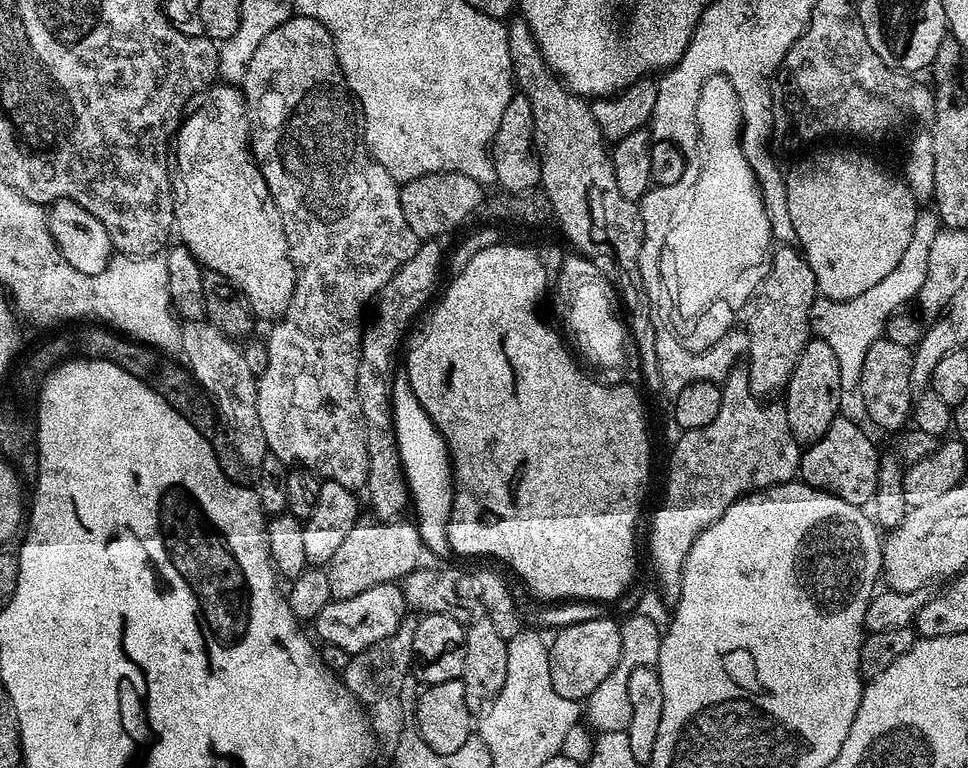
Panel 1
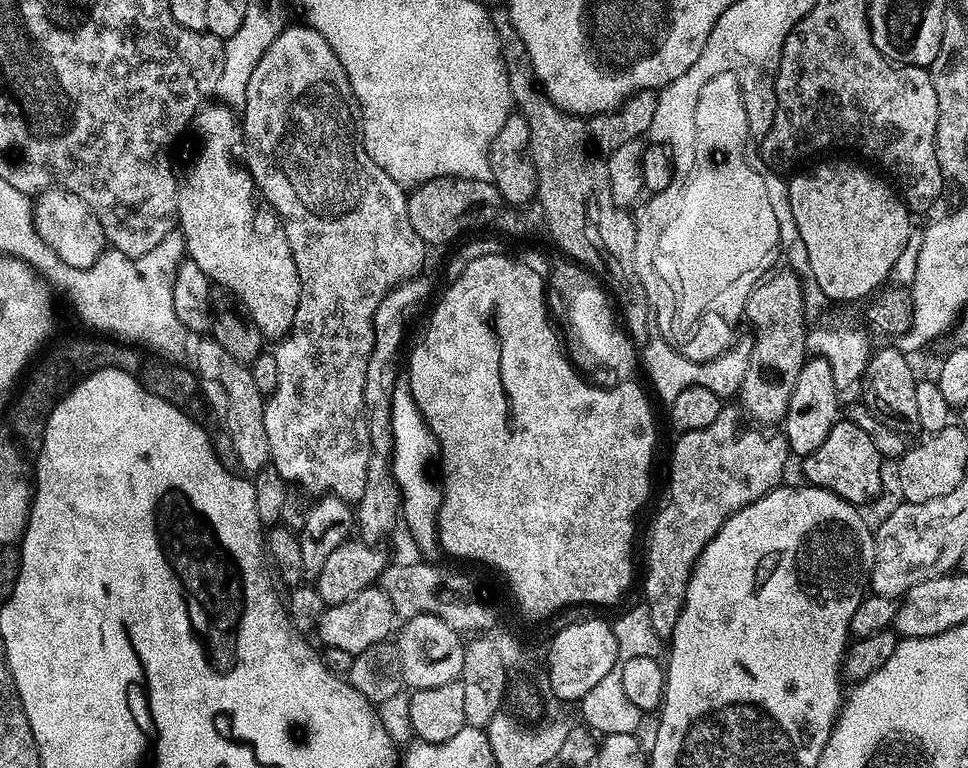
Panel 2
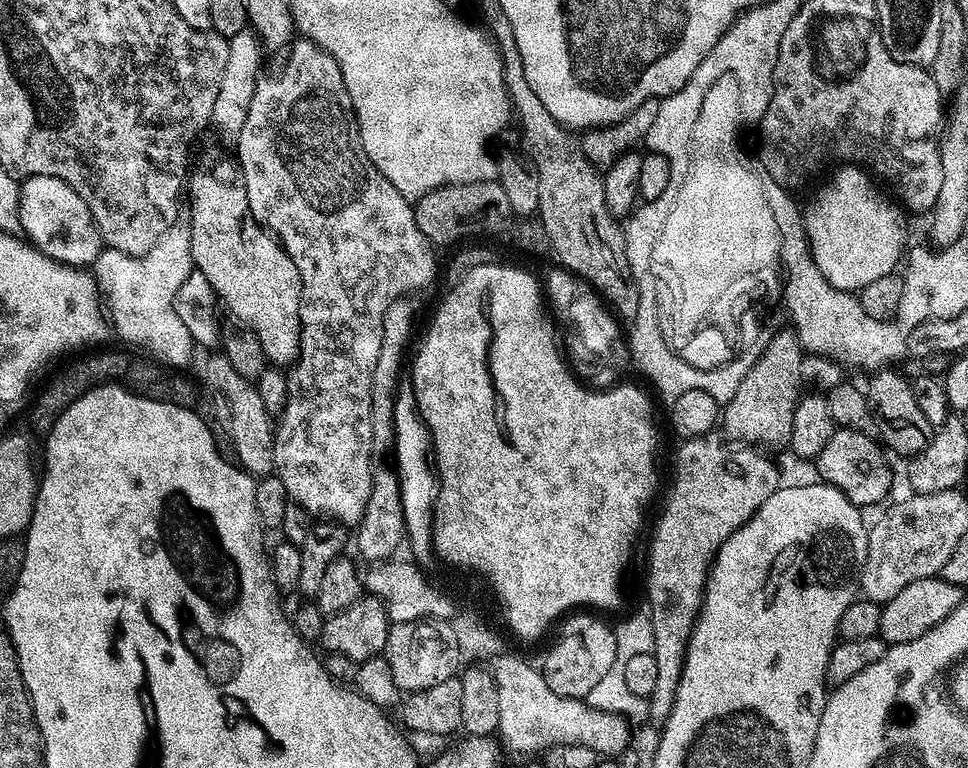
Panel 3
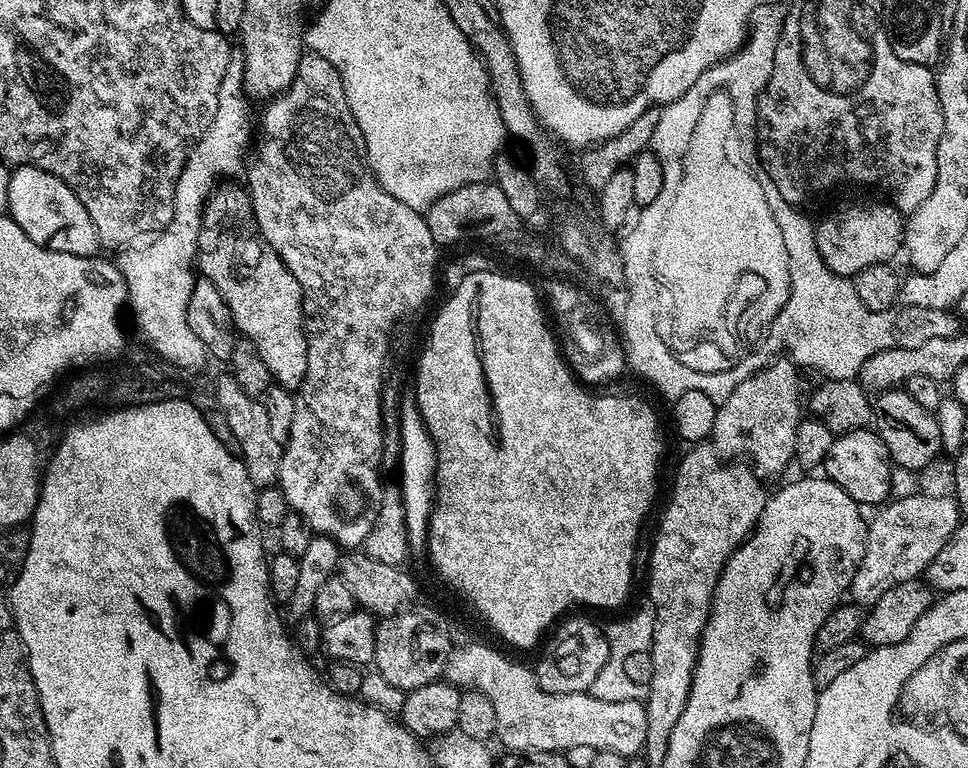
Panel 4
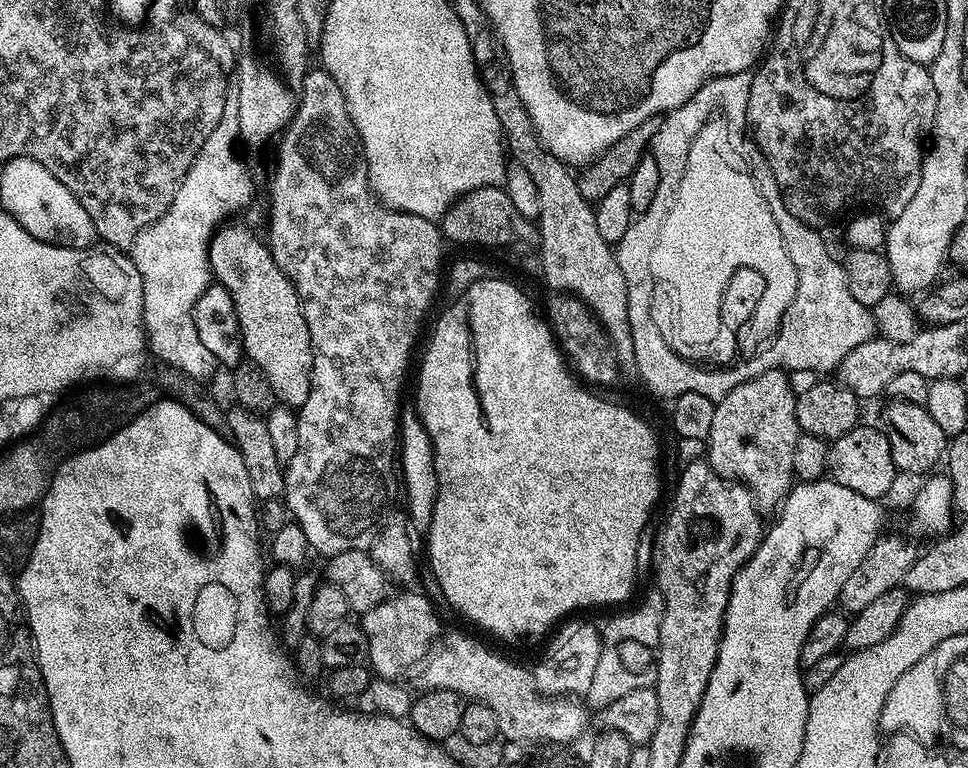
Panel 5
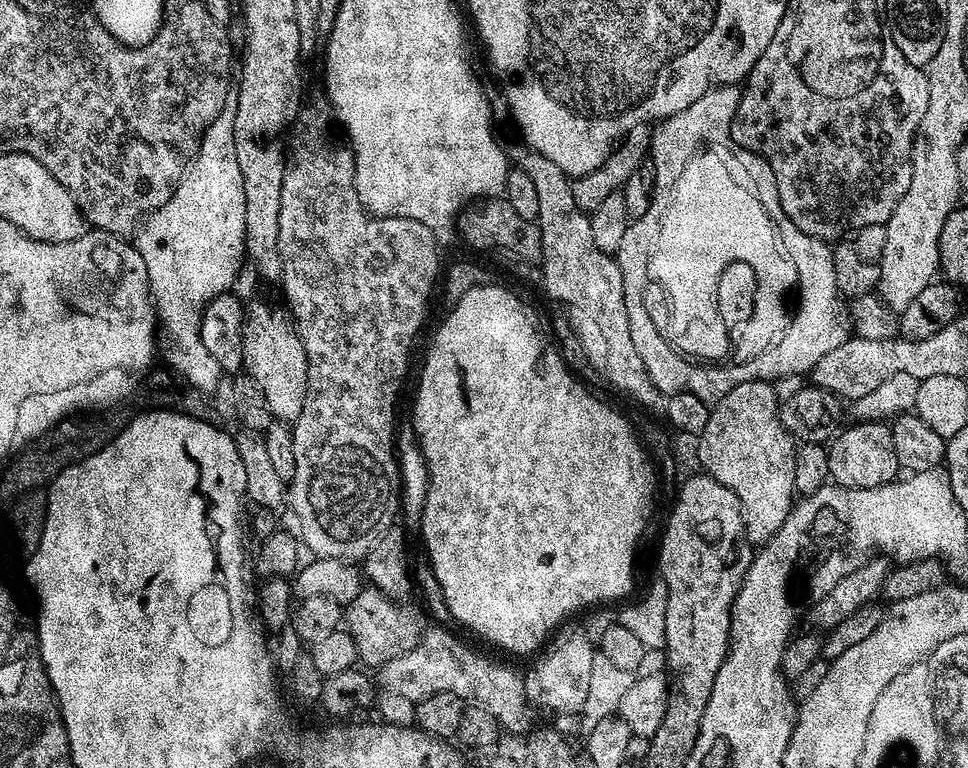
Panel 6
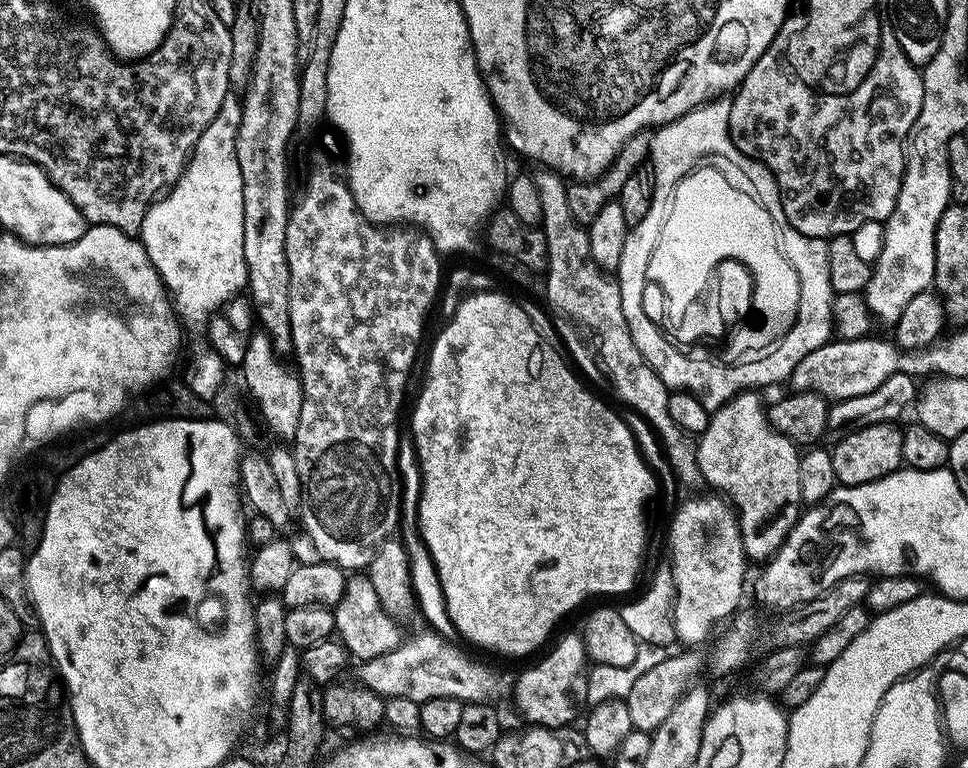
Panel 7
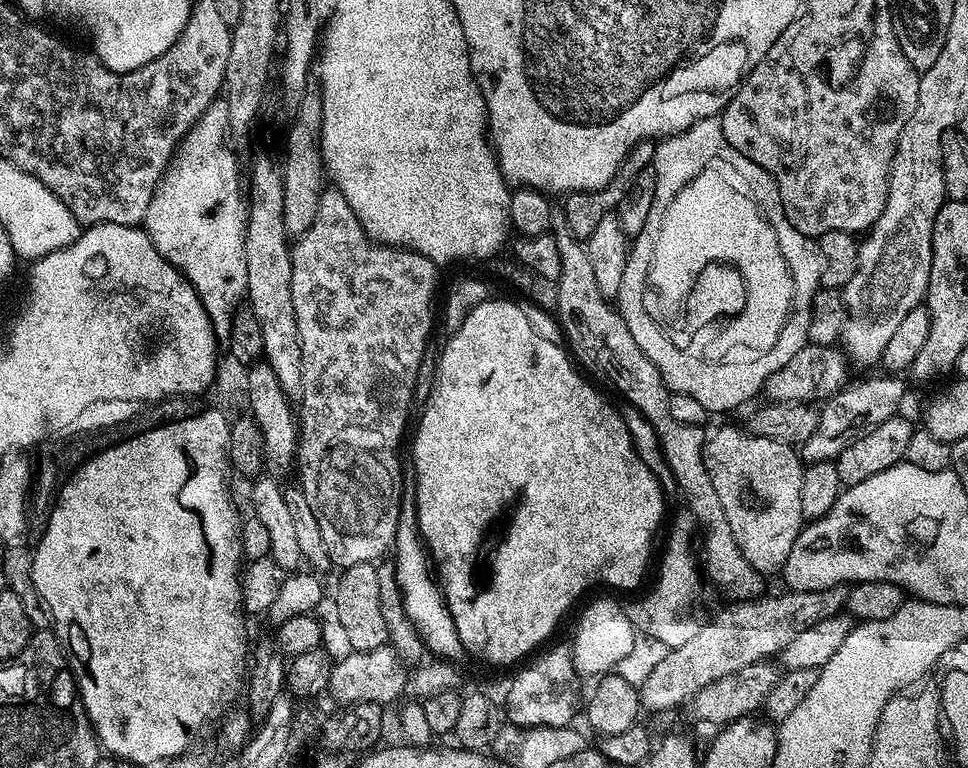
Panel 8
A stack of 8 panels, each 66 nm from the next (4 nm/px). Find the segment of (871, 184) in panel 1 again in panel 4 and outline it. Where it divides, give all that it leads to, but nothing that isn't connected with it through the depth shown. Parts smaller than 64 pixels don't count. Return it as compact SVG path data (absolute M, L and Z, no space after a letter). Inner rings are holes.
M879 203L860 204L857 208L848 208L816 224L816 245L824 256L826 266L830 266L834 274L855 278L870 266L889 263L893 259L891 256L901 251L905 217L891 204Z

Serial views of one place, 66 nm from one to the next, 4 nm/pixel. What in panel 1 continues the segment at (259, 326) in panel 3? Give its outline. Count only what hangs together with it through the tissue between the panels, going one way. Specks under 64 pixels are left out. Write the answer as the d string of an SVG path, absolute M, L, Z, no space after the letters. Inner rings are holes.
M213 82L193 96L190 111L181 119L174 137L174 163L180 168L180 176L171 176L172 201L174 202L174 218L176 219L174 232L179 243L186 245L190 254L194 254L197 262L207 271L222 274L222 278L229 280L248 299L253 317L260 319L261 316L262 319L268 320L267 322L272 322L283 316L290 306L290 298L294 294L296 271L288 253L288 239L286 238L286 230L282 226L282 218L278 214L278 206L266 186L266 178L262 178L262 170L256 165L256 159L252 153L252 131L248 121L248 108L244 104L244 93L235 83Z

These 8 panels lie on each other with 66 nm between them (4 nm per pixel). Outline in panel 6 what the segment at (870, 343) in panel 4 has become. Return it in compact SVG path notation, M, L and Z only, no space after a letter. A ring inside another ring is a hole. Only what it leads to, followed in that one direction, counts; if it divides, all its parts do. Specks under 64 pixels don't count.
M744 152L742 159L748 175L747 183L756 193L758 202L762 202L766 214L770 214L784 253L790 258L790 262L794 262L800 301L797 304L795 301L794 311L791 313L796 324L792 324L792 332L784 336L780 352L768 352L768 356L756 360L756 364L748 364L748 368L736 368L735 372L764 372L762 380L777 382L776 380L782 379L783 376L792 376L795 372L807 373L813 364L830 354L830 350L837 348L843 340L849 339L850 324L846 319L846 308L842 303L840 291L834 282L833 245L829 241L819 240L817 236L798 230L798 226L794 226L790 218L786 218L786 210L782 210L782 202L778 198L778 182L774 178L774 170L770 170L770 166L762 157L754 155L753 152Z

